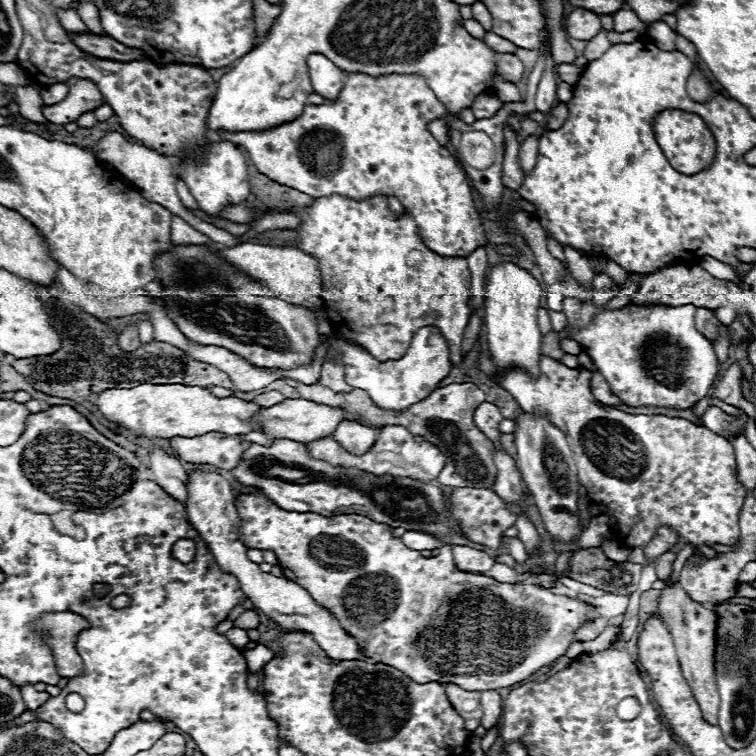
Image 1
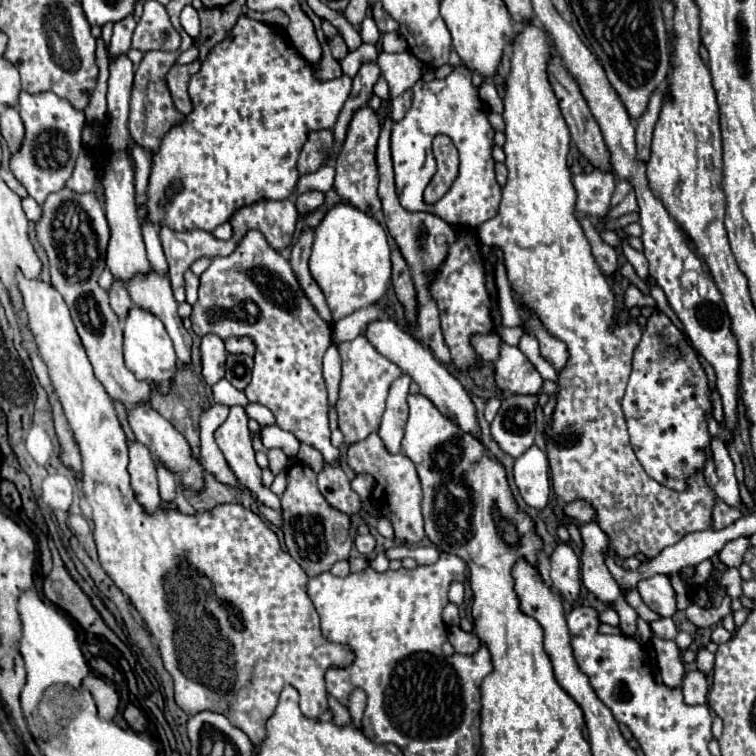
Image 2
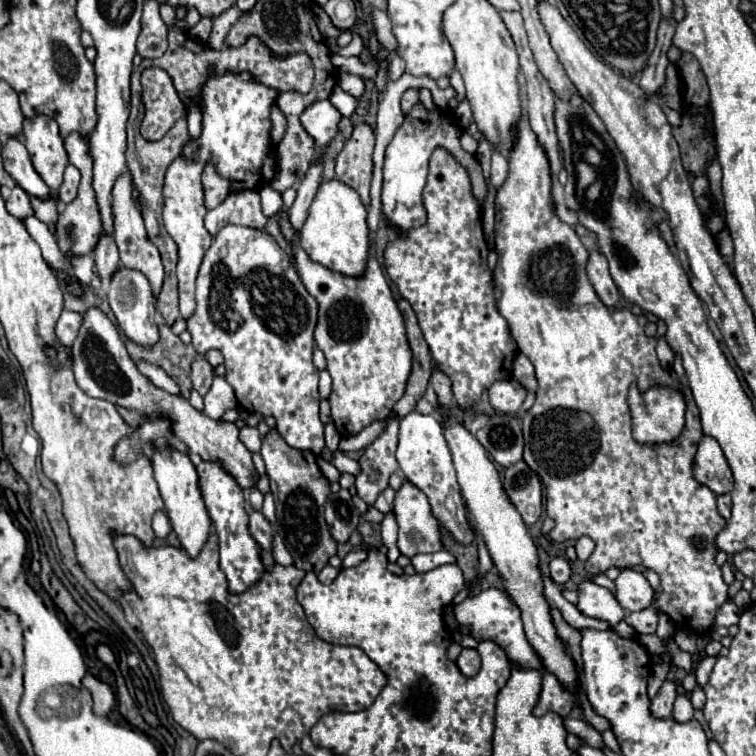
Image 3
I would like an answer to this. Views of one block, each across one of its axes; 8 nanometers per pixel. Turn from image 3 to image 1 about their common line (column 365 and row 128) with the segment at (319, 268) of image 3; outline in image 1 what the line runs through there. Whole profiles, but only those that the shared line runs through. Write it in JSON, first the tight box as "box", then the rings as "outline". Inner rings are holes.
{"box":[226,74,486,258],"outline":[[[348,74],[348,80],[336,102],[322,106],[306,106],[302,116],[294,122],[284,122],[264,132],[238,132],[226,138],[244,146],[252,164],[270,180],[296,188],[312,198],[342,194],[350,198],[364,198],[372,194],[396,196],[402,206],[414,216],[424,244],[444,258],[466,258],[478,246],[486,244],[480,214],[472,200],[468,178],[458,160],[440,146],[428,132],[428,124],[446,114],[442,102],[432,94],[424,76],[420,74]]]}

